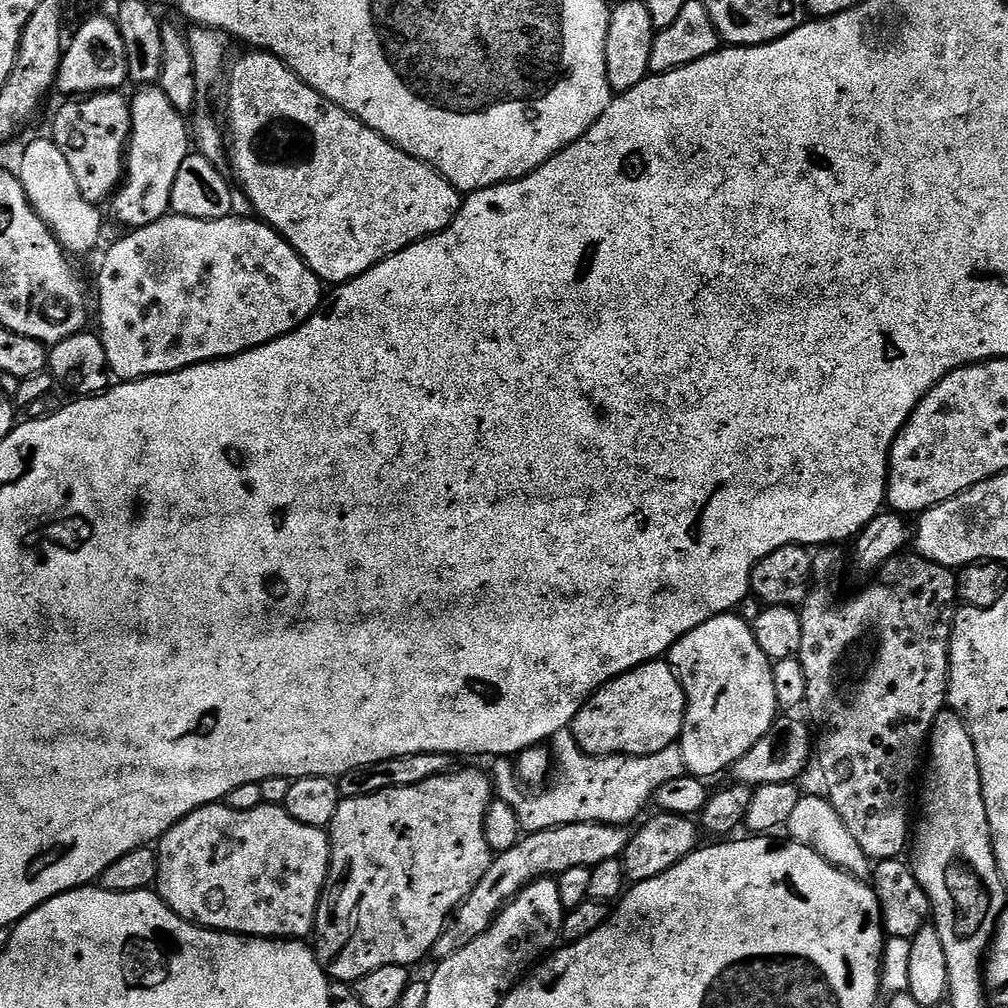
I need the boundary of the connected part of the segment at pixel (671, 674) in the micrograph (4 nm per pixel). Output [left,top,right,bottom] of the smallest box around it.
[570,659,685,756]

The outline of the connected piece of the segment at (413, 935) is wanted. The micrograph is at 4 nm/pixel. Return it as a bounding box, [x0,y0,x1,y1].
[314,768,494,982]

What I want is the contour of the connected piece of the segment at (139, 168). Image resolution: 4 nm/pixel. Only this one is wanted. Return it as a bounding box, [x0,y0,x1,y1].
[110,86,190,230]

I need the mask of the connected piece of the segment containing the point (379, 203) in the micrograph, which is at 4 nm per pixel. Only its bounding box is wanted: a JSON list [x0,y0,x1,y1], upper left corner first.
[226,50,462,286]

